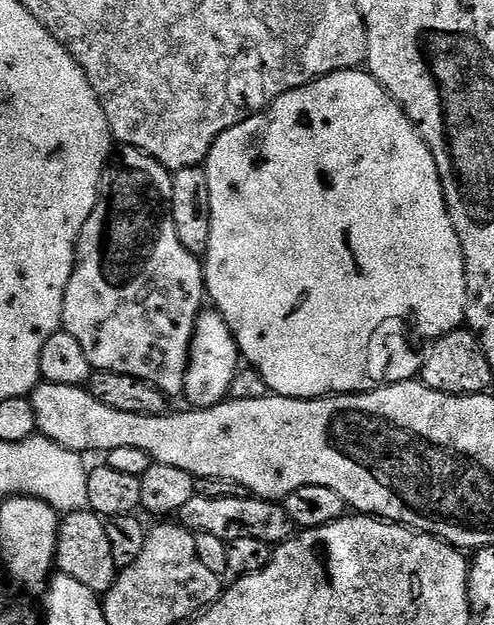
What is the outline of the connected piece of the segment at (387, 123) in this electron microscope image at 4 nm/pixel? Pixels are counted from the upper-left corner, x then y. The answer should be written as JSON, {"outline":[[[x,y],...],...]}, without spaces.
{"outline":[[[355,69],[352,71],[337,71],[331,75],[325,75],[319,79],[313,79],[308,85],[304,85],[295,91],[284,93],[271,103],[264,111],[258,112],[250,119],[244,120],[240,125],[220,133],[220,137],[212,145],[206,162],[206,176],[208,177],[208,201],[210,202],[210,232],[208,233],[208,245],[204,256],[204,274],[206,277],[206,295],[212,302],[213,310],[219,311],[222,320],[226,323],[236,345],[239,356],[246,359],[251,368],[264,377],[267,388],[273,394],[283,395],[289,399],[321,399],[332,395],[360,395],[363,391],[374,391],[377,387],[389,387],[392,383],[405,383],[413,380],[422,370],[423,347],[431,341],[444,337],[448,333],[459,330],[466,321],[466,306],[468,305],[468,293],[466,292],[466,270],[464,269],[464,253],[460,245],[460,237],[456,237],[456,229],[450,220],[450,214],[446,208],[446,198],[442,192],[440,173],[436,169],[436,161],[428,149],[428,145],[420,137],[402,112],[402,107],[392,98],[387,91],[370,76],[369,70]]]}

